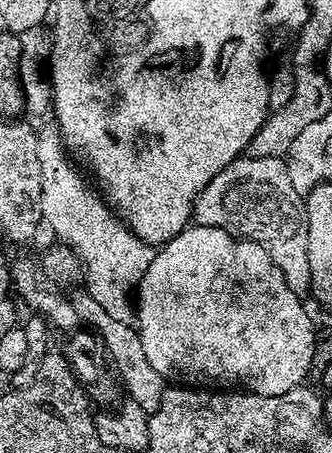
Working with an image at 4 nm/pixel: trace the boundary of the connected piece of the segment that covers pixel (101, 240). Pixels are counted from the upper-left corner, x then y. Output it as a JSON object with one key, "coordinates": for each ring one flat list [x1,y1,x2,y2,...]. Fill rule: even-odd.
{"coordinates":[[50,130,38,134,43,223,50,225,51,232,58,237,55,239,69,246,81,269,86,269,84,288,92,300,96,300,108,316,120,320,120,324,131,324,136,318,136,291,144,272,148,272,148,264,152,264,155,247,136,237,106,205,101,193,82,179,83,171,73,166,75,163,68,157,61,137]]}

